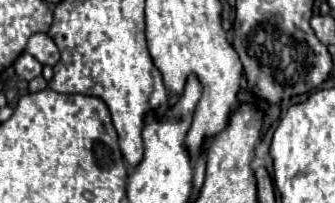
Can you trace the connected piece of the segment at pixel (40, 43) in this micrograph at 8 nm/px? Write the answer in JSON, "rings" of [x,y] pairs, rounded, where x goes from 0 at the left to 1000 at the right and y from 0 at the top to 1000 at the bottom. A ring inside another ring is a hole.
{"rings":[[[140,167],[93,177],[75,256],[87,256],[99,286],[110,286],[122,315],[140,315],[140,325],[164,325],[182,286],[176,236],[164,227],[164,207],[152,187],[140,187]]]}

